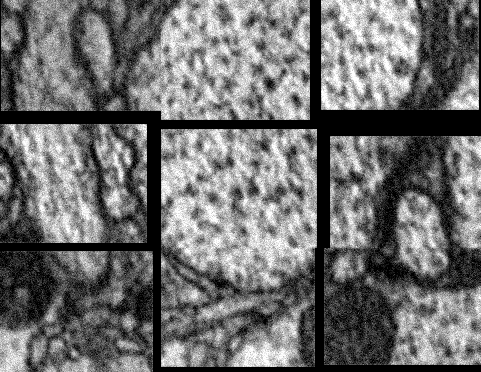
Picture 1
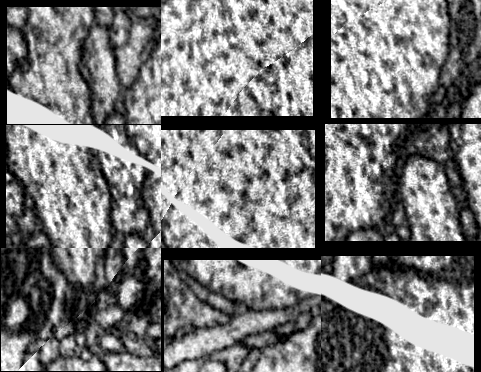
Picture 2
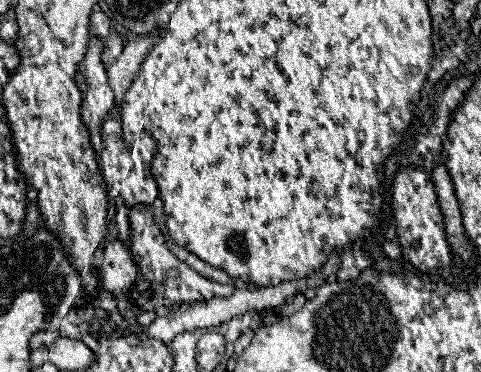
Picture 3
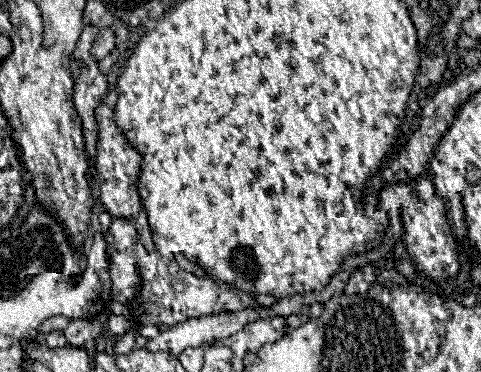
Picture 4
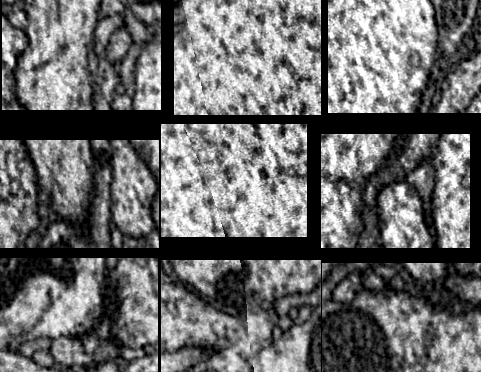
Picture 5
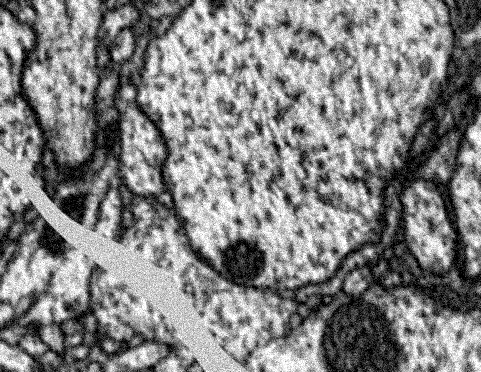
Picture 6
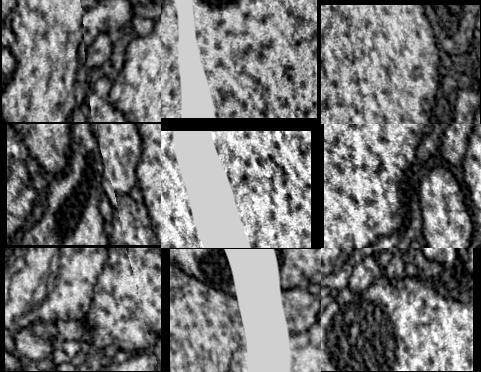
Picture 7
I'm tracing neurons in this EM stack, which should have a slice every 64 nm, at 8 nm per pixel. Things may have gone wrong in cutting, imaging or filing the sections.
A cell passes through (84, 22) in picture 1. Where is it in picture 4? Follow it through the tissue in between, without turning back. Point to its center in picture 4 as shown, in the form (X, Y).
(90, 88)

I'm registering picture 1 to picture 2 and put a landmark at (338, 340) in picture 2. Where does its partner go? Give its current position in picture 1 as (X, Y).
(344, 323)

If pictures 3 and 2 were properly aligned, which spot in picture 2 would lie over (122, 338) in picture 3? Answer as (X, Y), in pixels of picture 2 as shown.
(121, 355)

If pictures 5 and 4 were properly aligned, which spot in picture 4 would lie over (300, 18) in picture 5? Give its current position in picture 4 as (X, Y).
(278, 39)

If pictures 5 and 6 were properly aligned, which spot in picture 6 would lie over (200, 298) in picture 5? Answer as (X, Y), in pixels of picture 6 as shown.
(210, 264)

